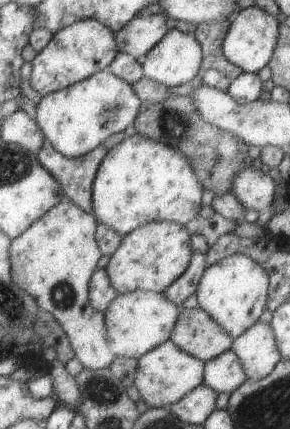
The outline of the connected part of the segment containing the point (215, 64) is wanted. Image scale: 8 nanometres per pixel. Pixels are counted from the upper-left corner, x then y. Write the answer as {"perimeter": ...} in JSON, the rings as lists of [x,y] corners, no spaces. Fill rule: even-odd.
{"perimeter":[[[228,19],[203,22],[197,24],[192,33],[201,46],[201,72],[206,69],[218,70],[231,81],[241,73],[241,70],[228,62],[228,59],[222,54],[222,43],[230,23]]]}

